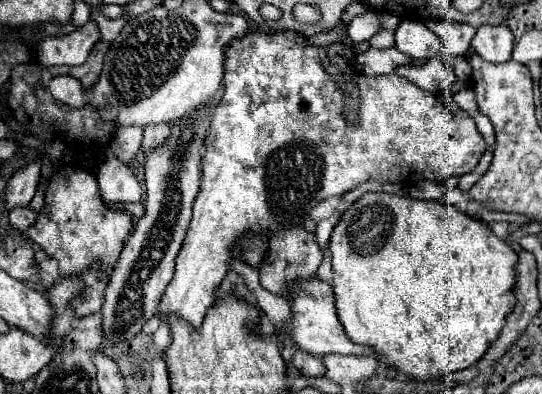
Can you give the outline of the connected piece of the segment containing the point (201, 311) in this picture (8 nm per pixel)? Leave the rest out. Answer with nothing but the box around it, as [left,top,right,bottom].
[157,32,485,326]

